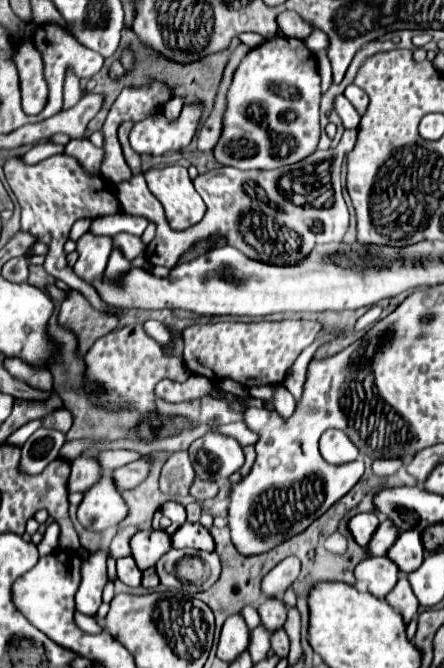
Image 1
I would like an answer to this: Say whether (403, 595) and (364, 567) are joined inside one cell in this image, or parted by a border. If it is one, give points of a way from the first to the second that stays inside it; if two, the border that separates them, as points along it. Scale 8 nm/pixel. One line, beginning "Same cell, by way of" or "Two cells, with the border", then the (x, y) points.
Two cells, with the border (386, 599), (387, 594), (389, 594), (389, 592), (391, 592), (391, 590), (393, 590), (393, 588), (395, 588), (395, 586), (397, 585), (401, 572)

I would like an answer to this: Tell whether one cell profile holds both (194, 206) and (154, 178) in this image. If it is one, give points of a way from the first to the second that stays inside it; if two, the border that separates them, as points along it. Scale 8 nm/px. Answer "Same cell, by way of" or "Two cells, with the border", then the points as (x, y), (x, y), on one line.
Same cell, by way of (164, 190)

